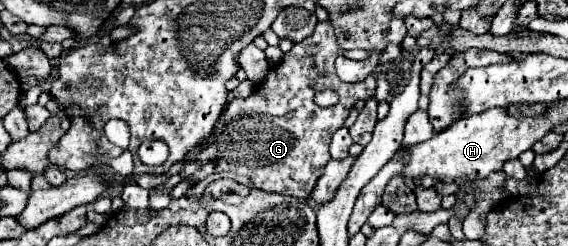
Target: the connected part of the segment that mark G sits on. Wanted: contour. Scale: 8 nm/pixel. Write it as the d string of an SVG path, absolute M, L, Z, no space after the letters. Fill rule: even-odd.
M329 20L315 26L309 44L321 46L321 52L307 56L305 44L295 44L277 66L273 64L269 68L265 80L255 86L251 96L233 98L225 106L227 112L221 112L209 138L201 146L195 146L187 152L185 166L179 172L181 180L197 184L209 174L235 172L251 178L253 186L265 192L277 192L301 200L311 194L317 178L323 172L323 166L331 160L331 136L345 124L345 118L357 100L369 100L373 96L375 76L381 64L367 80L345 84L335 74L339 46ZM327 88L339 94L339 102L335 106L321 108L313 102L313 96L315 92Z

